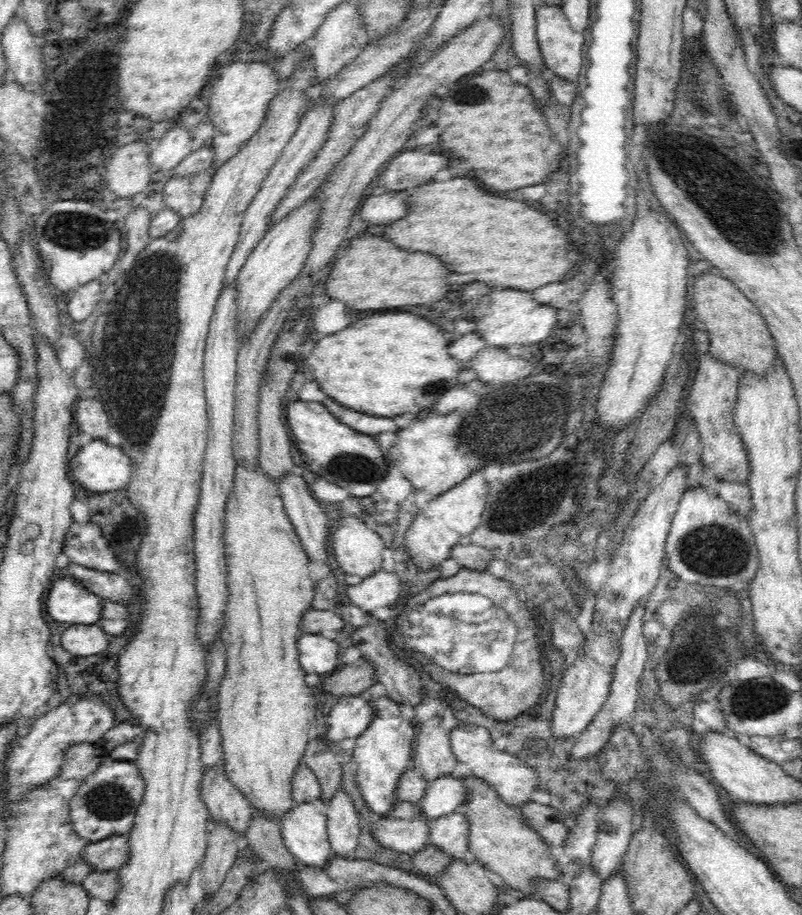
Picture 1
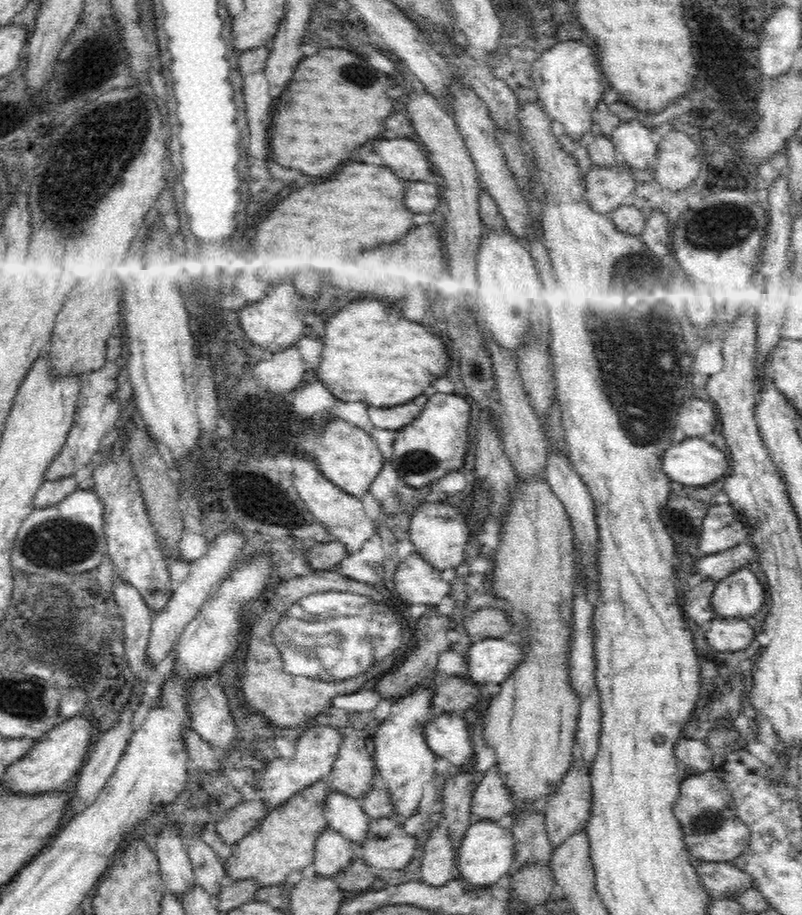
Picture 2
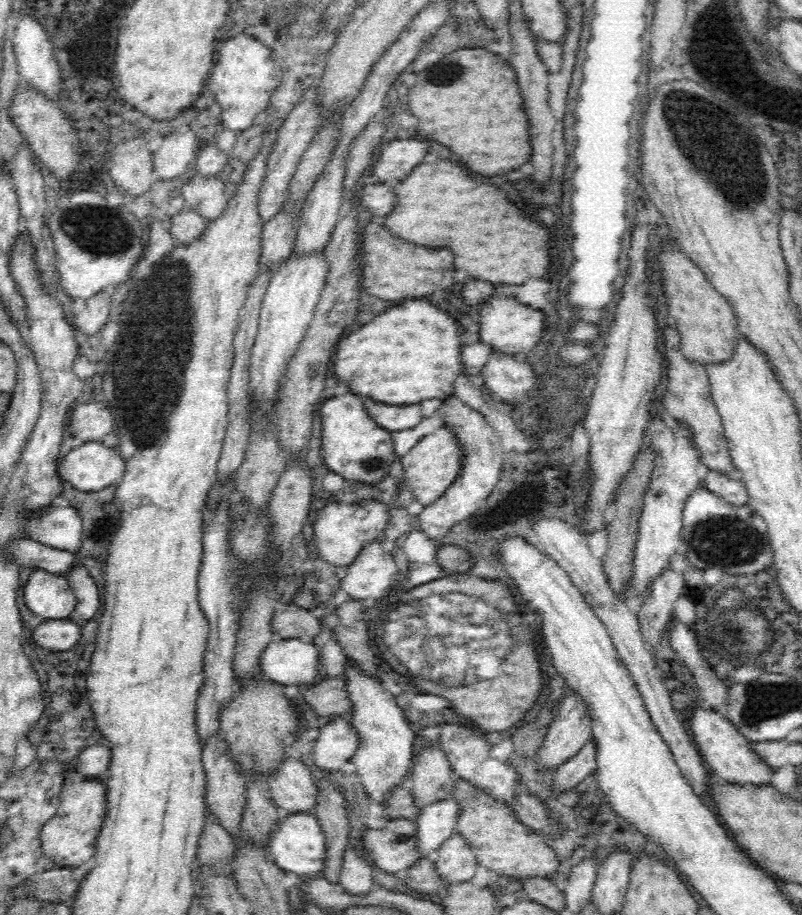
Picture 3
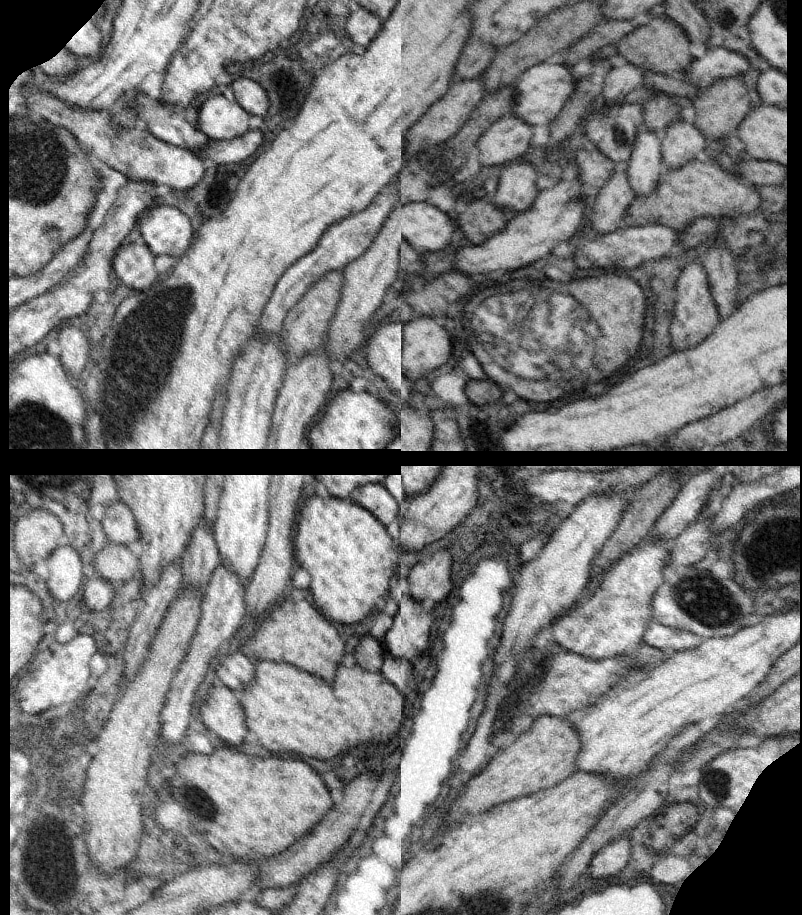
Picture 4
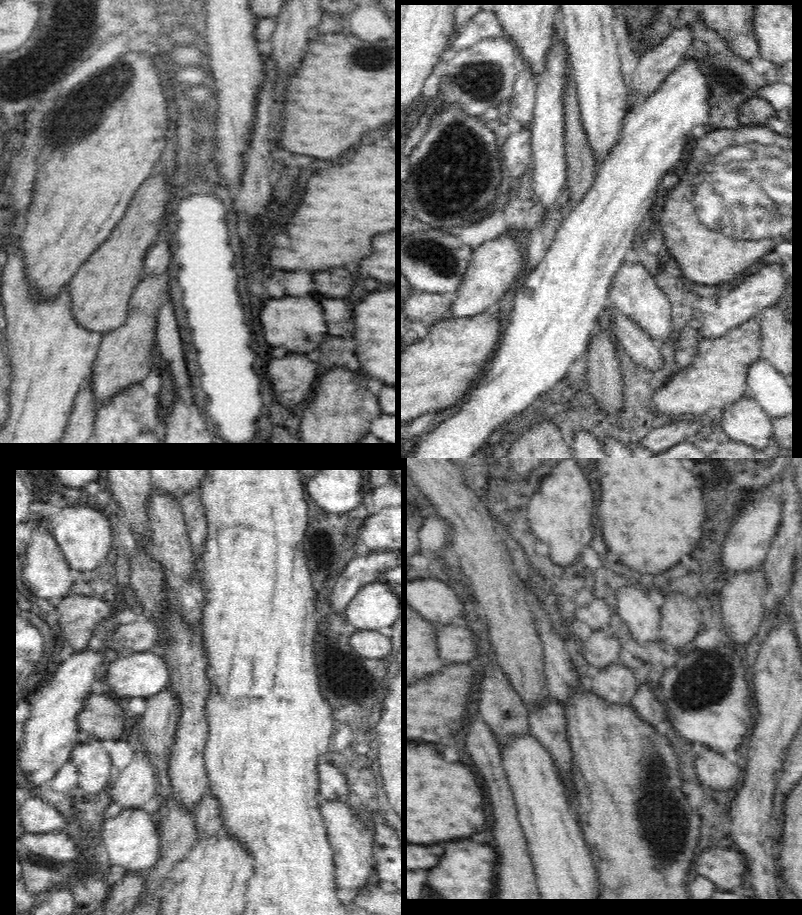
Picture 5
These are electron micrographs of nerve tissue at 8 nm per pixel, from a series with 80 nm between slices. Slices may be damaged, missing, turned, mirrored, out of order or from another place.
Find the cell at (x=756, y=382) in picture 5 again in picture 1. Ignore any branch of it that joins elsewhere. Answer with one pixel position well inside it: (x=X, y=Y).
(x=444, y=797)

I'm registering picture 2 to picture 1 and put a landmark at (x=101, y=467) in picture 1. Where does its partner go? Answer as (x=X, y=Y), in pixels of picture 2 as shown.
(x=688, y=459)

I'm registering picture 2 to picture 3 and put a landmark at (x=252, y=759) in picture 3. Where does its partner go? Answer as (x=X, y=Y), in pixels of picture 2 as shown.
(x=538, y=759)

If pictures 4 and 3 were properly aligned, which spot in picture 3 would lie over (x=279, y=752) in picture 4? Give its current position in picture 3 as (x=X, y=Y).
(x=450, y=166)

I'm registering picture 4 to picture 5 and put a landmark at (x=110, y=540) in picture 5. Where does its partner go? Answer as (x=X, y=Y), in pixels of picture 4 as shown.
(x=372, y=332)

